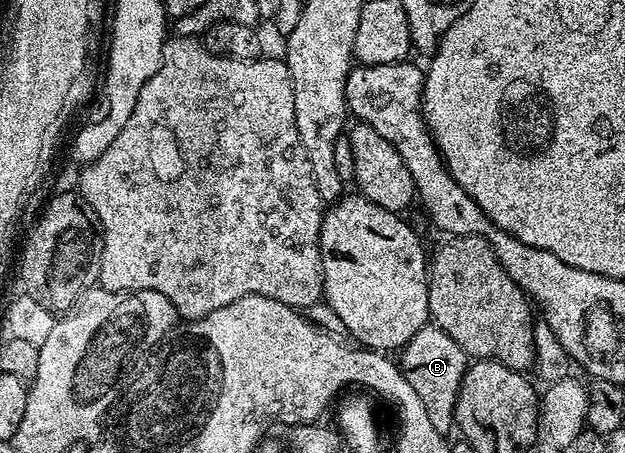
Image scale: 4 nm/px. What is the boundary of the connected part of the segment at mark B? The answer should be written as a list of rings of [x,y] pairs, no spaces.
[[[429,324],[413,336],[399,351],[398,365],[406,376],[410,388],[418,392],[418,400],[426,407],[426,416],[439,434],[451,435],[458,392],[462,388],[464,373],[470,365],[470,357],[435,324]]]

